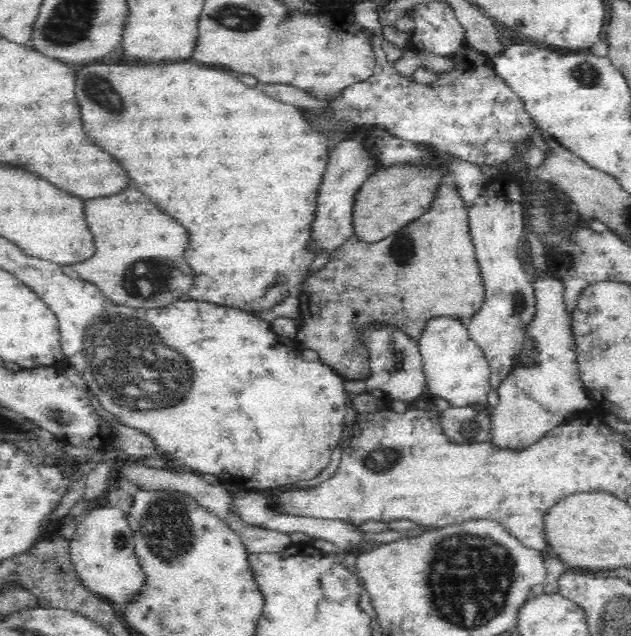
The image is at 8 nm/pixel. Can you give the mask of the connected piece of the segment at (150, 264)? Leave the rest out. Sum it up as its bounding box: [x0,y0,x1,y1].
[60,187,191,309]

